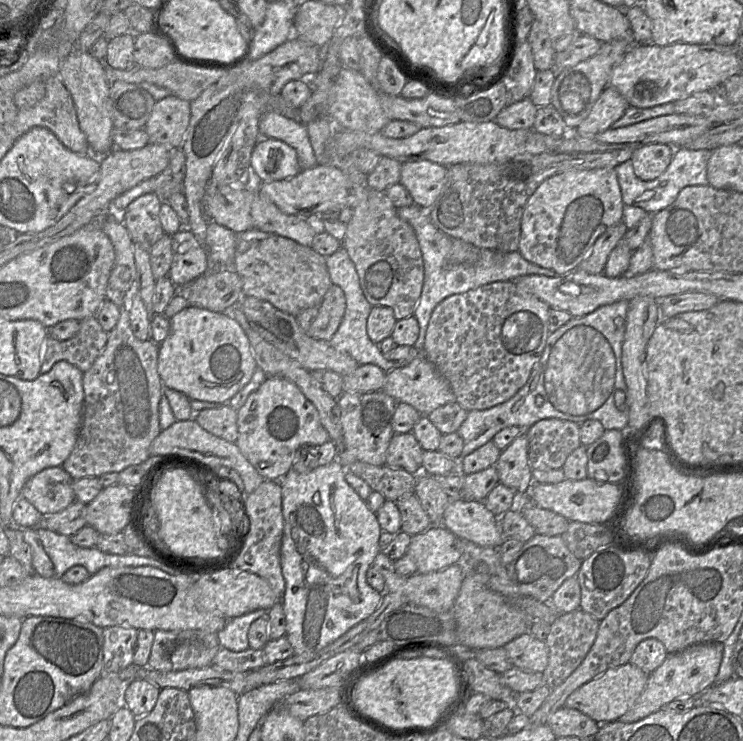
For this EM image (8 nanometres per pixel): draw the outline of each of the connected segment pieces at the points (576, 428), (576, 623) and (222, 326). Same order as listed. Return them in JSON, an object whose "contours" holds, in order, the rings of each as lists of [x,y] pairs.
{"contours":[[[[542,419],[523,431],[528,438],[528,462],[532,469],[562,469],[567,457],[581,445],[580,425],[568,420]]],[[[579,608],[560,614],[551,624],[545,640],[548,647],[548,665],[543,671],[544,684],[551,690],[562,684],[585,659],[596,639],[599,623],[600,621]]],[[[196,306],[182,309],[169,318],[169,323],[168,335],[158,344],[157,372],[163,386],[183,393],[190,400],[228,404],[228,401],[250,381],[257,367],[249,340],[241,326],[229,312],[213,312]]]]}

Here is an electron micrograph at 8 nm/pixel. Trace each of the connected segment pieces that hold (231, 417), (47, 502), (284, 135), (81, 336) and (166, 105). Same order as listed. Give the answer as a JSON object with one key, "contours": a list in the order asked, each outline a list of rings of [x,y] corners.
{"contours":[[[[229,405],[203,409],[194,414],[194,420],[207,432],[234,443],[238,437],[237,410]]],[[[63,467],[45,468],[26,481],[21,496],[42,515],[60,512],[76,500],[73,482]]],[[[267,110],[259,122],[260,138],[281,140],[294,148],[301,170],[312,168],[317,160],[306,125],[274,110]]],[[[95,316],[81,320],[80,329],[70,339],[56,340],[48,335],[43,346],[40,374],[48,372],[61,360],[76,366],[81,372],[86,372],[106,343],[107,332],[101,328]]],[[[169,95],[156,101],[144,127],[149,143],[161,144],[170,149],[181,148],[191,116],[191,103]]]]}

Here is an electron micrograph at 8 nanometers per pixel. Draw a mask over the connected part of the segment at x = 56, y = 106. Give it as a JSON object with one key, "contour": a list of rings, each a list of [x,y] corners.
{"contour":[[[59,72],[57,76],[53,76],[45,81],[45,95],[34,106],[27,109],[19,109],[15,118],[15,128],[17,130],[17,137],[20,137],[33,127],[44,127],[50,130],[59,141],[70,151],[77,154],[92,154],[90,153],[90,146],[87,142],[86,136],[82,132],[79,126],[76,108],[72,100],[71,94],[59,78]]]}

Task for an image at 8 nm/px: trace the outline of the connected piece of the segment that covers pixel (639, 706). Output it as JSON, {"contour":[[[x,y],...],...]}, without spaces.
{"contour":[[[708,642],[668,654],[664,662],[649,674],[646,686],[634,705],[618,720],[623,723],[637,722],[677,698],[698,696],[714,684],[722,661],[723,650],[723,643]]]}

